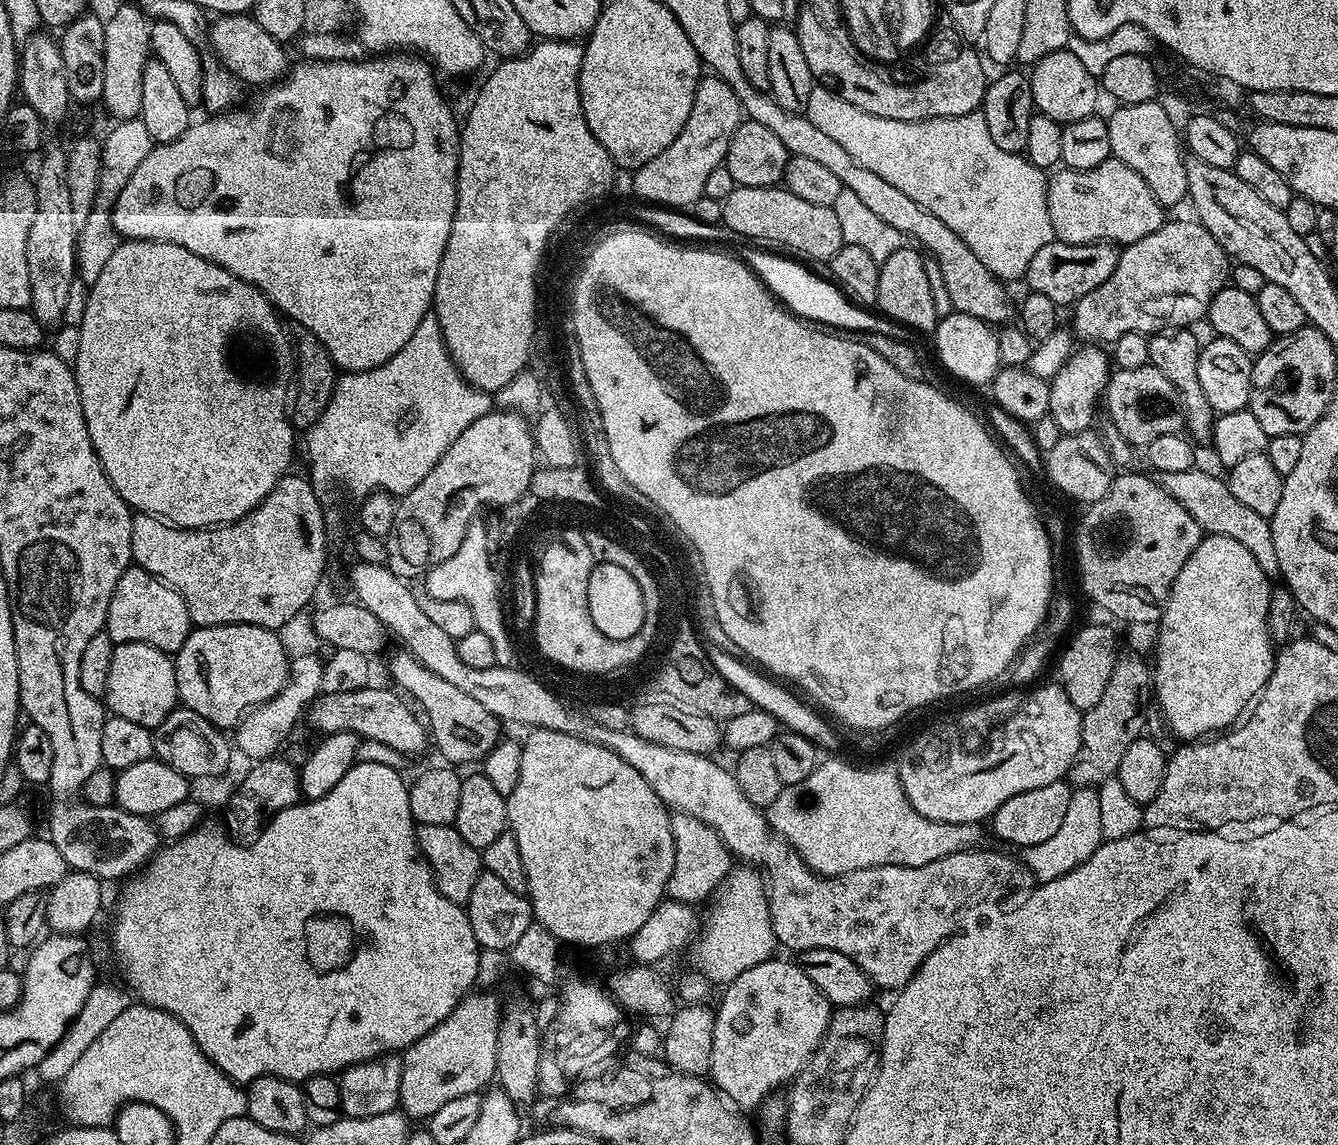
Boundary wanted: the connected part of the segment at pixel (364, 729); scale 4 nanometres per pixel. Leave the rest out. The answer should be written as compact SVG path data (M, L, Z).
M369 686L353 692L324 692L312 701L310 717L320 734L353 732L365 740L382 742L384 746L390 746L405 757L412 756L424 747L429 747L430 733L425 721L414 711L413 705L399 691L388 688Z

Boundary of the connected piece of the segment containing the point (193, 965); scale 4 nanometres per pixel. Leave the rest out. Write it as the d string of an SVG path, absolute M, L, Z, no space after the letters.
M357 762L352 765L350 770L346 770L346 775L342 778L342 782L338 782L338 786L334 786L334 790L330 790L330 794L326 794L317 800L305 799L301 803L293 804L292 807L276 813L265 823L262 831L255 839L245 843L248 844L245 848L240 845L243 843L233 842L223 831L220 833L216 828L199 826L179 840L165 843L157 851L156 855L147 864L143 865L135 875L123 881L122 887L124 889L120 892L120 905L116 908L116 929L112 932L112 940L116 943L116 960L120 963L120 972L124 975L125 982L133 989L128 988L134 993L137 1001L146 1003L158 1010L166 1010L171 1016L182 1021L190 1030L194 1042L198 1042L198 1046L206 1054L206 1058L210 1058L210 1062L214 1062L214 1066L221 1068L237 1084L247 1086L253 1080L263 1076L277 1076L283 1080L303 1082L309 1080L312 1076L339 1074L350 1066L373 1060L375 1056L399 1053L414 1042L418 1042L418 1038L422 1038L422 1034L434 1030L434 1026L441 1024L454 1010L454 1006L458 1006L458 1002L473 991L476 984L476 975L478 974L478 958L482 951L480 943L474 938L474 930L470 930L467 911L461 905L450 902L450 898L446 898L441 894L436 888L436 877L432 875L431 866L428 865L427 860L421 858L420 846L416 842L418 825L412 819L412 811L410 810L409 785L406 780L404 784L403 778L396 771L397 769L393 766L382 766L382 762Z

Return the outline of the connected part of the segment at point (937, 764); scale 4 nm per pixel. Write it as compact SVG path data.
M1053 682L1045 688L1033 687L1021 700L1000 696L984 705L976 704L957 714L945 724L928 728L917 740L908 744L900 756L898 771L902 790L910 798L910 806L934 822L978 824L996 813L1002 802L1010 802L1026 790L1061 783L1071 773L1072 763L1082 750L1082 712L1068 697L1068 691Z

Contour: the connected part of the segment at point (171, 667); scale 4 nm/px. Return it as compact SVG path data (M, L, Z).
M117 644L114 658L110 661L110 682L106 704L111 715L130 718L130 722L138 722L138 726L155 730L178 704L176 666L173 657L149 644Z

